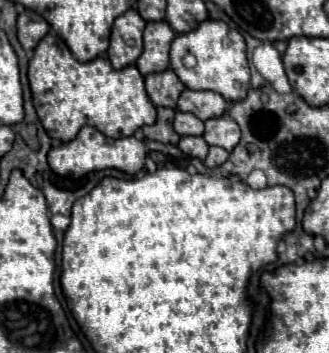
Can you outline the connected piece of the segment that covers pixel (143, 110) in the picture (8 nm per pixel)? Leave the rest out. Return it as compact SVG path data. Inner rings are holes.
M54 31L36 45L28 67L28 81L38 119L48 135L58 141L72 141L84 125L96 127L106 137L120 139L130 137L136 129L156 121L156 109L150 103L144 79L134 65L118 71L108 59L80 63Z

